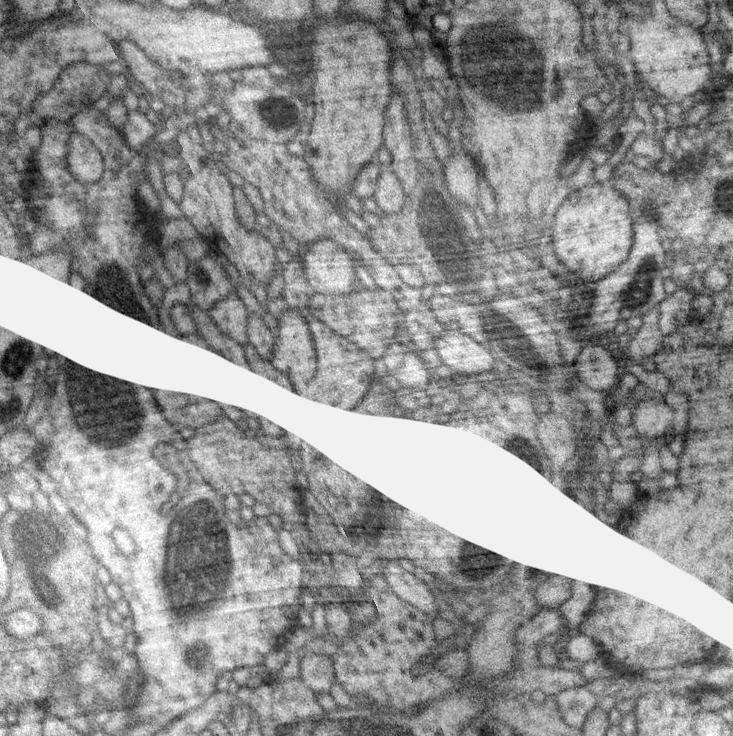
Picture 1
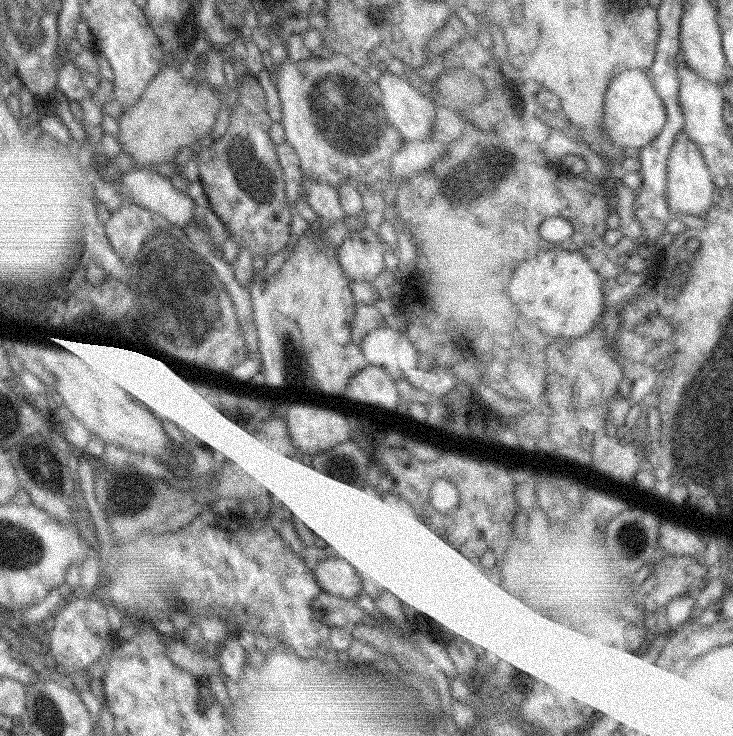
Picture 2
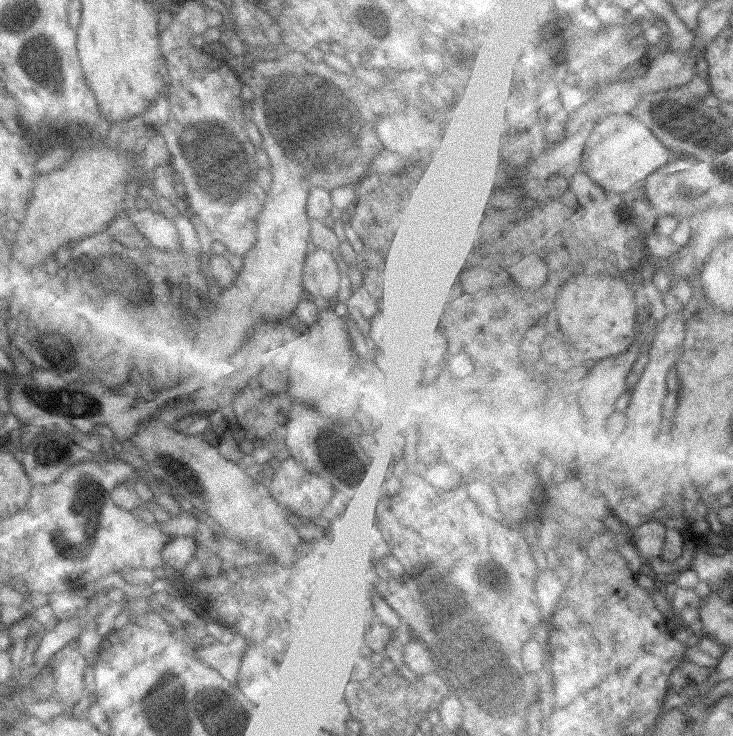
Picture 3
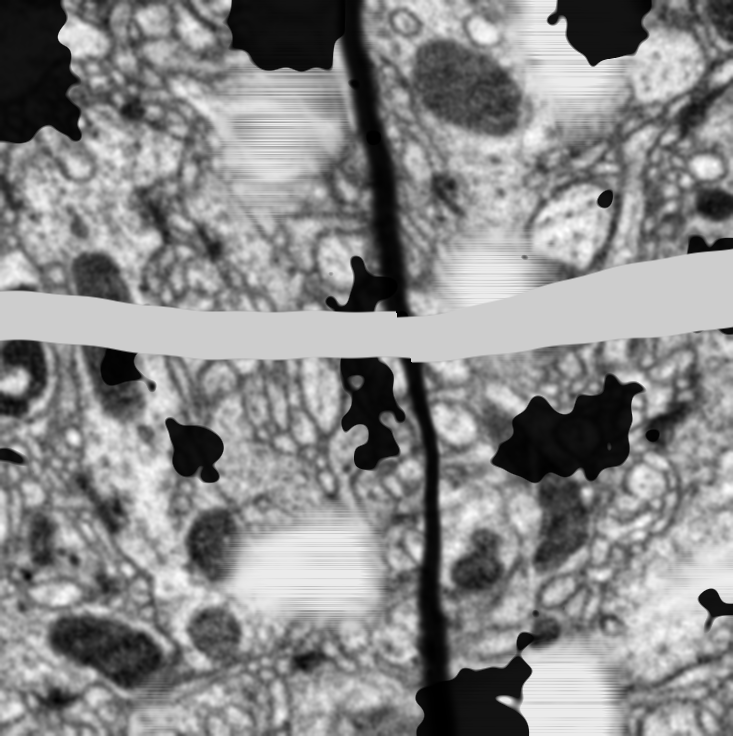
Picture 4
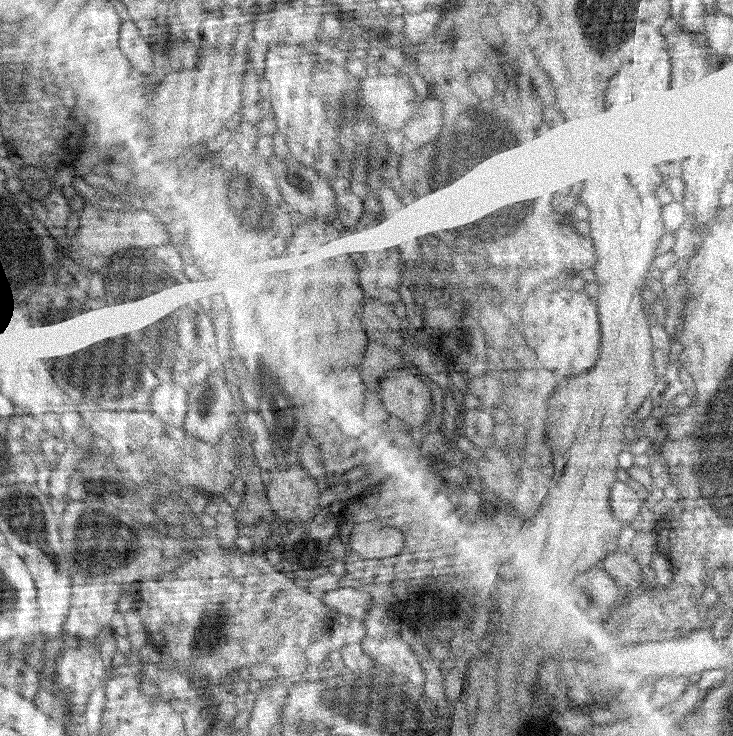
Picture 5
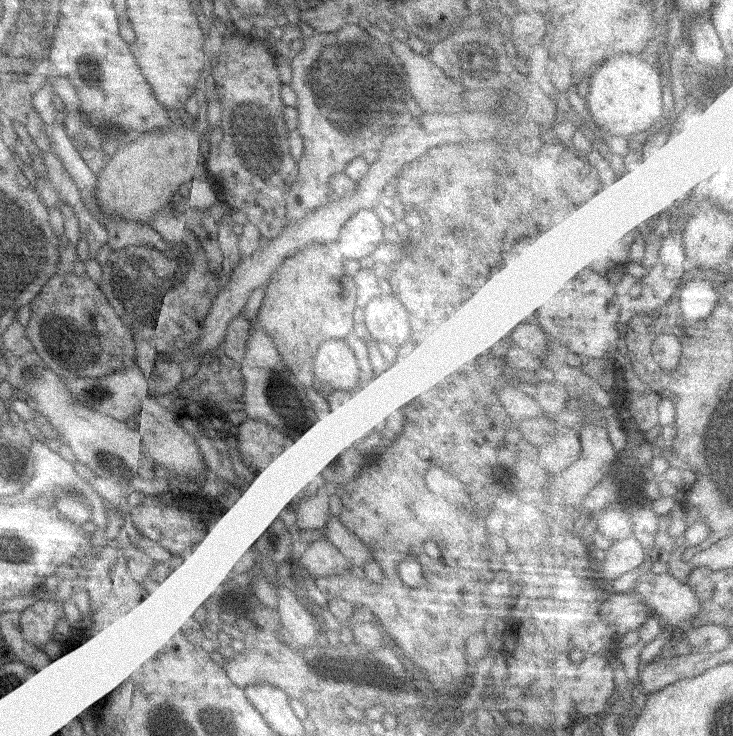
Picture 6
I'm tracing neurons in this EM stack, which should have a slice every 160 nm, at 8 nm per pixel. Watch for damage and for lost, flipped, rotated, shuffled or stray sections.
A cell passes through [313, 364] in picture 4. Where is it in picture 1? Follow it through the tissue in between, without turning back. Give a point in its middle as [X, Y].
[297, 360]

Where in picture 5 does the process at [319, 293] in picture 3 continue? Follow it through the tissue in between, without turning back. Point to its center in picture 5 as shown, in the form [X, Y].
[378, 264]

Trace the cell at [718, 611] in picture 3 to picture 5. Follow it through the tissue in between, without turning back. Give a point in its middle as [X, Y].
[630, 575]

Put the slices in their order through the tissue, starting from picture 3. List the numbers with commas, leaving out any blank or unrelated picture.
3, 6, 2, 5, 1, 4

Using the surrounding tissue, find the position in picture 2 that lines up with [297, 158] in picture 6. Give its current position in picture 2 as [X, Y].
[291, 181]

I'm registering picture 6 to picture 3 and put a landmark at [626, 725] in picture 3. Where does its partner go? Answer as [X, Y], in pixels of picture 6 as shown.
[581, 714]

